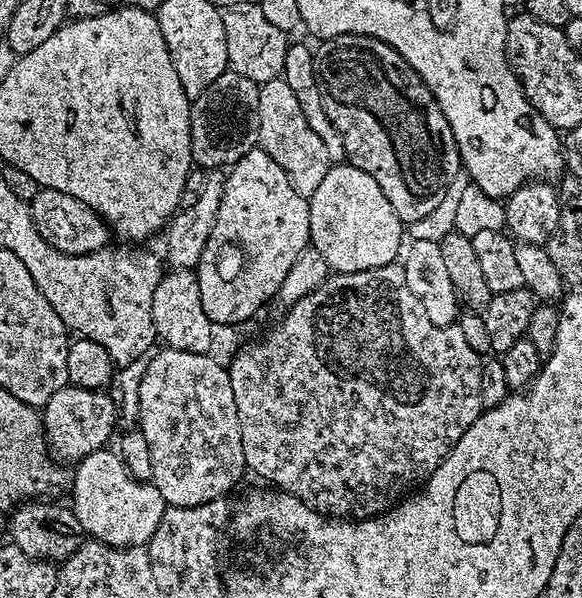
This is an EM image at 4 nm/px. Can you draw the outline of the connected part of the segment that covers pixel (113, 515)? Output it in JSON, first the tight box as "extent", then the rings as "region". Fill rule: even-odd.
{"extent":[72,450,167,547],"region":[[[113,450],[94,451],[88,457],[79,459],[74,471],[74,503],[72,510],[76,521],[81,525],[87,536],[109,547],[140,547],[145,545],[156,533],[156,525],[165,513],[167,503],[150,481],[133,479],[126,472],[122,459]]]}

